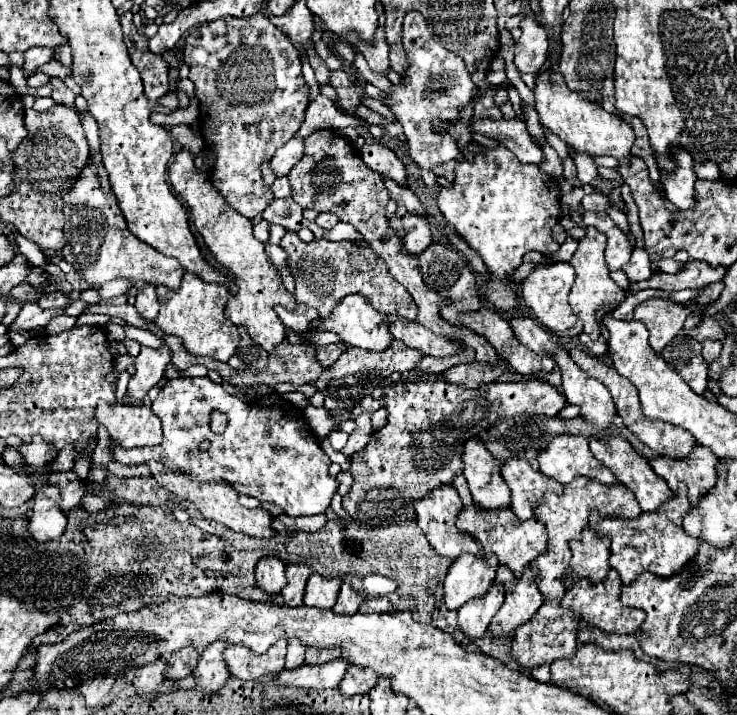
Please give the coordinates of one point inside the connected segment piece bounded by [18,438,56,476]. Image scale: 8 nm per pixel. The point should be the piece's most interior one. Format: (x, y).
(36, 453)

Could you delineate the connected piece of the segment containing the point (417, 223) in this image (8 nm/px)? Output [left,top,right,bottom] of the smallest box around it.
[402,214,432,254]

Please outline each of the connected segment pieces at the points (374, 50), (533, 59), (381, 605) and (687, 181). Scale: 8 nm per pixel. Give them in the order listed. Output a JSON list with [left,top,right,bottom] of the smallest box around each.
[[344,28,390,74],[514,18,548,74],[359,597,392,614],[662,154,696,210]]

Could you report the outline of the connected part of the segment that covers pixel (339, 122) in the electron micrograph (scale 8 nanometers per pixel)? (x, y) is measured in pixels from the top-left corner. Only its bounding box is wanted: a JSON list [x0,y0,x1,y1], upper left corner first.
[296,96,375,142]

